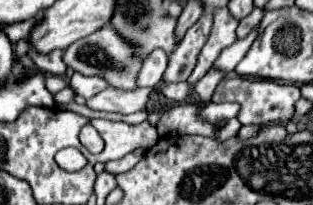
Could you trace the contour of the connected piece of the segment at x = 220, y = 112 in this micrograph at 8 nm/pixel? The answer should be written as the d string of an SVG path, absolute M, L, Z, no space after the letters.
M224 102L224 104L206 104L206 106L200 106L200 112L198 116L204 120L204 122L210 122L212 126L216 126L220 120L230 120L238 114L238 104L232 104L232 102Z

